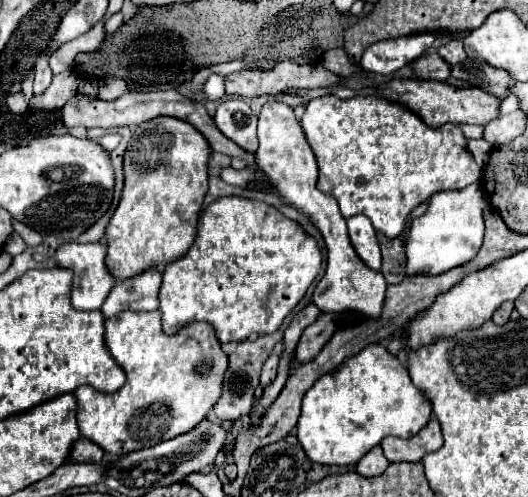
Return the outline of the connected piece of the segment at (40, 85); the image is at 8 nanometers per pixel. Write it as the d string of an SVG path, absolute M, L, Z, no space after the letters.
M43 53L39 55L39 61L35 65L35 95L43 95L49 87L53 79L53 73L49 69L49 57L45 57Z

